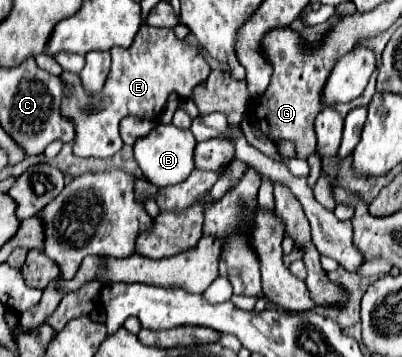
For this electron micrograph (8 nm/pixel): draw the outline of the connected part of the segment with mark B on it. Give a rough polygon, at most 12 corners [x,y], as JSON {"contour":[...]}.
{"contour":[[156,125],[134,157],[154,187],[182,183],[193,171],[190,129]]}

